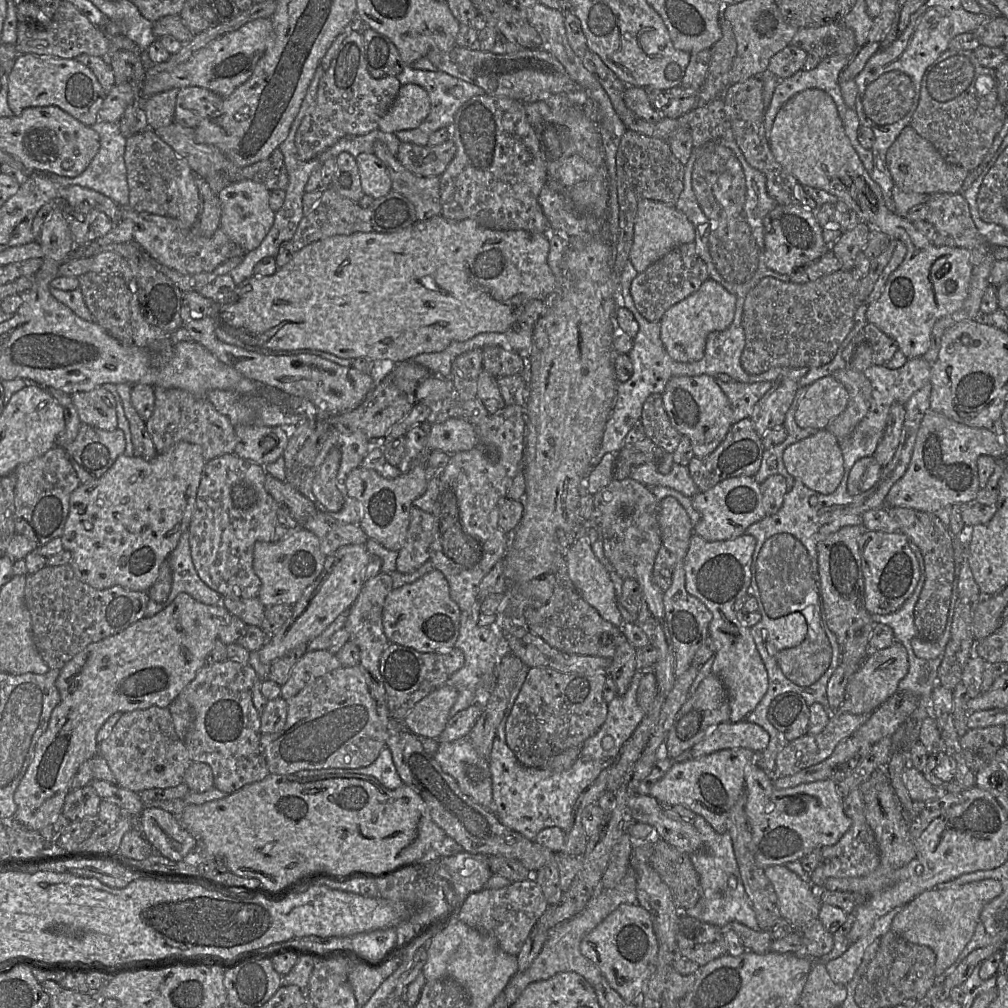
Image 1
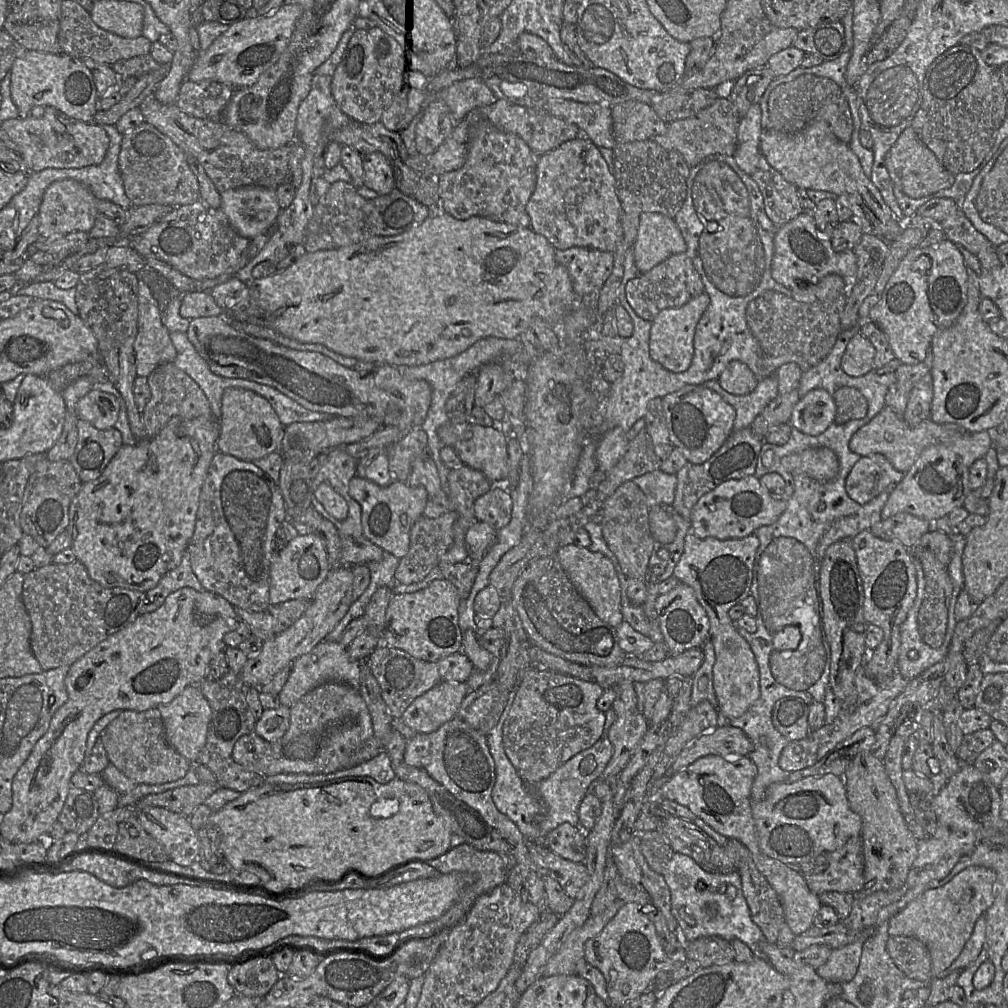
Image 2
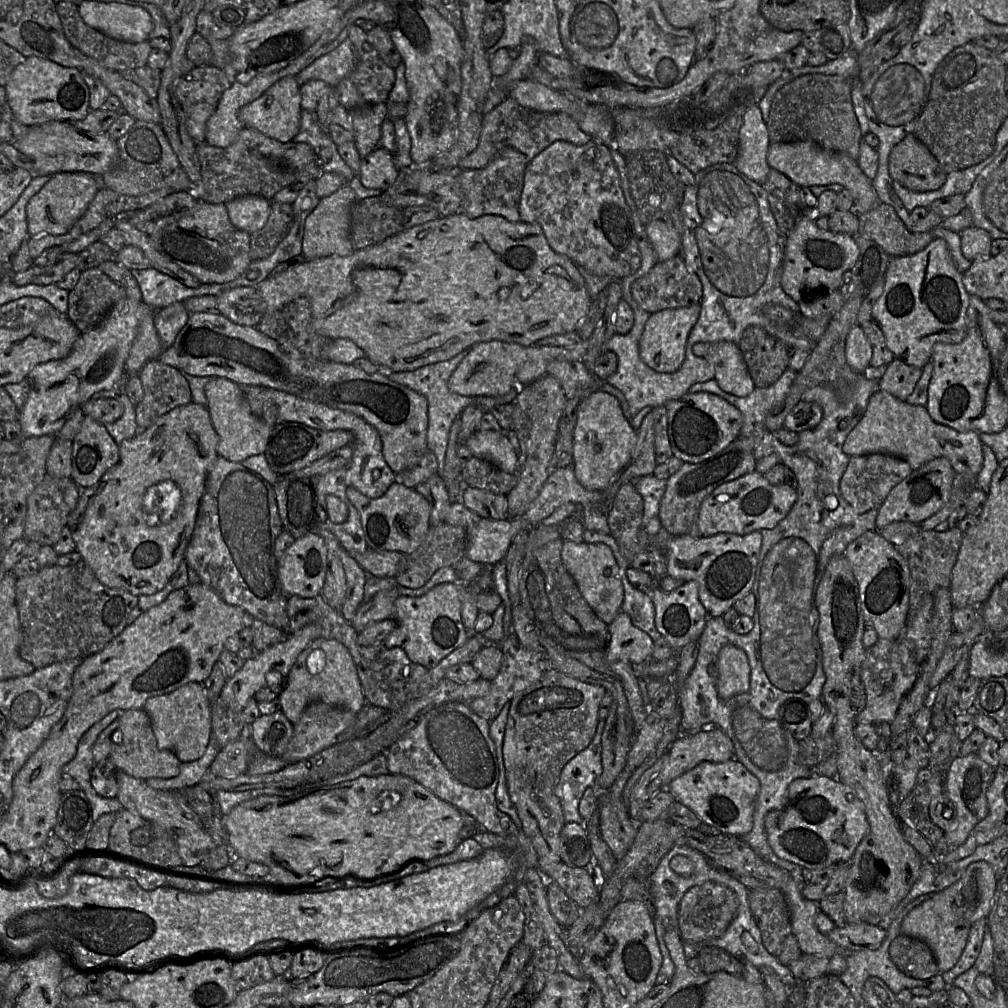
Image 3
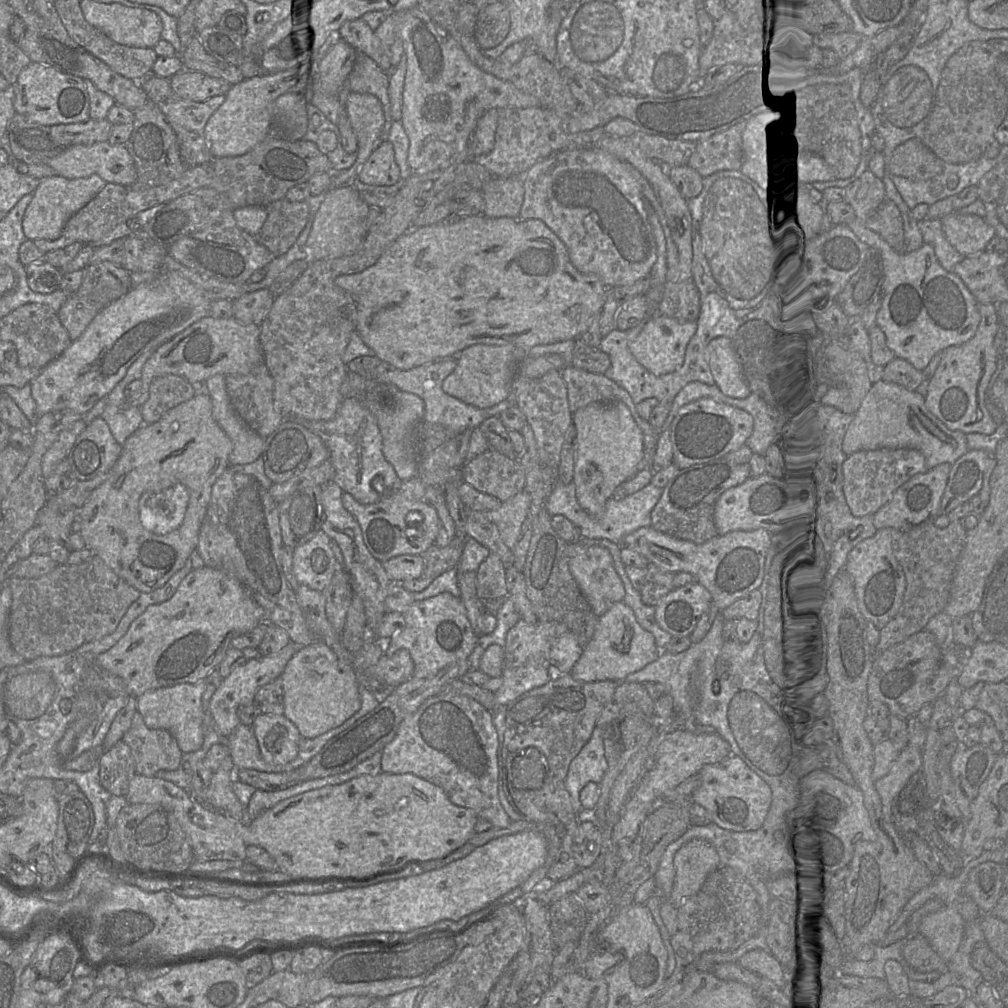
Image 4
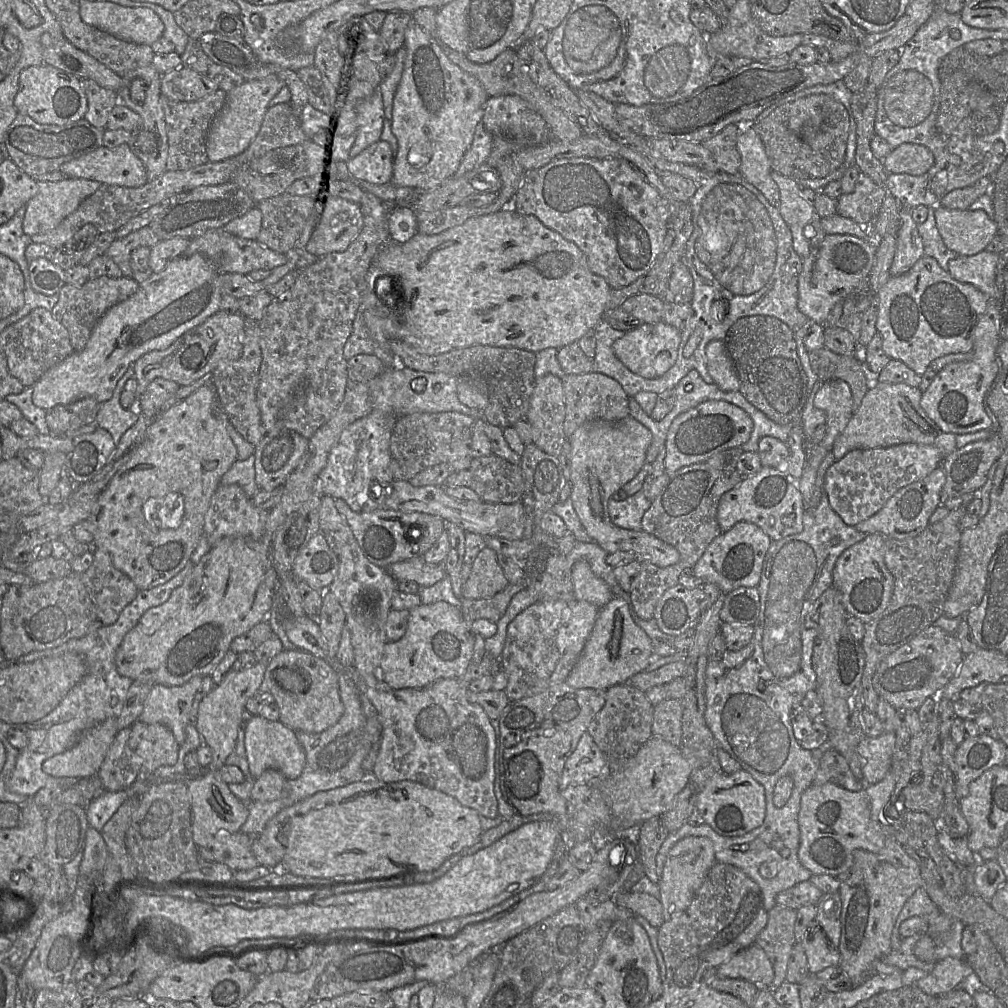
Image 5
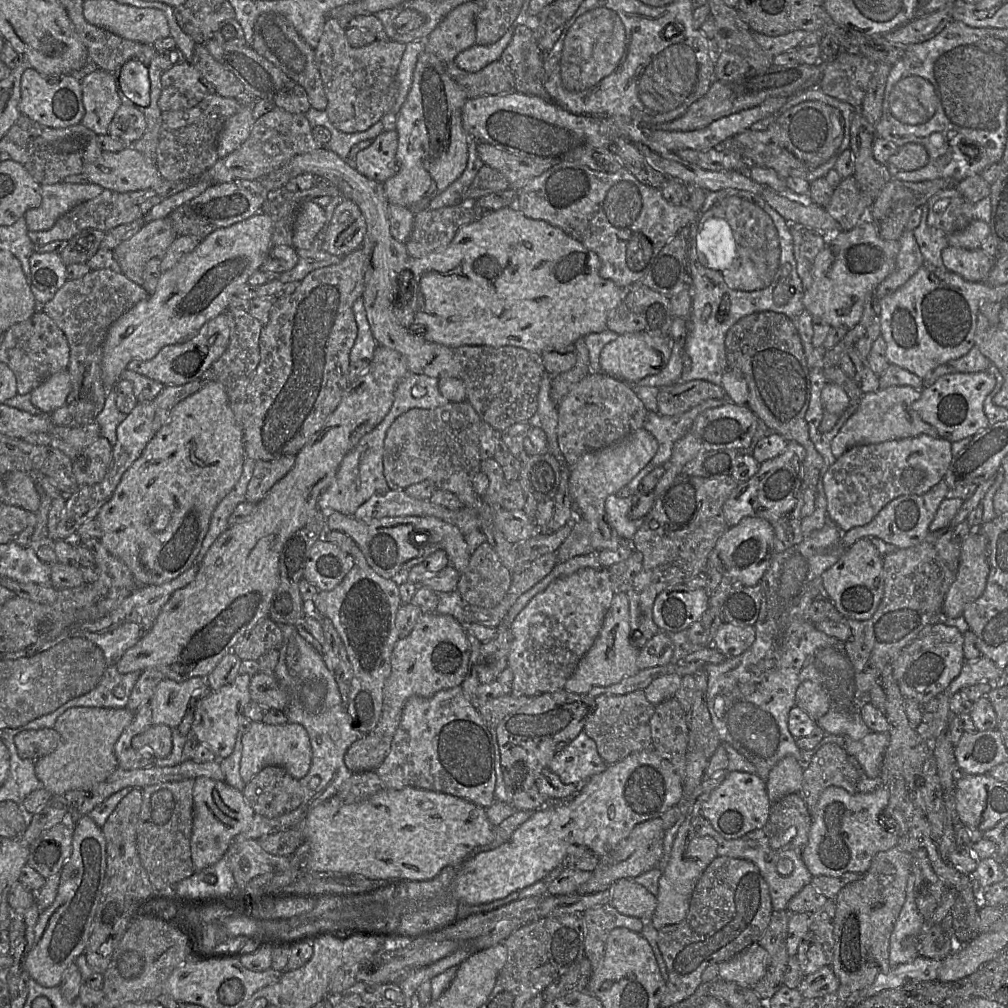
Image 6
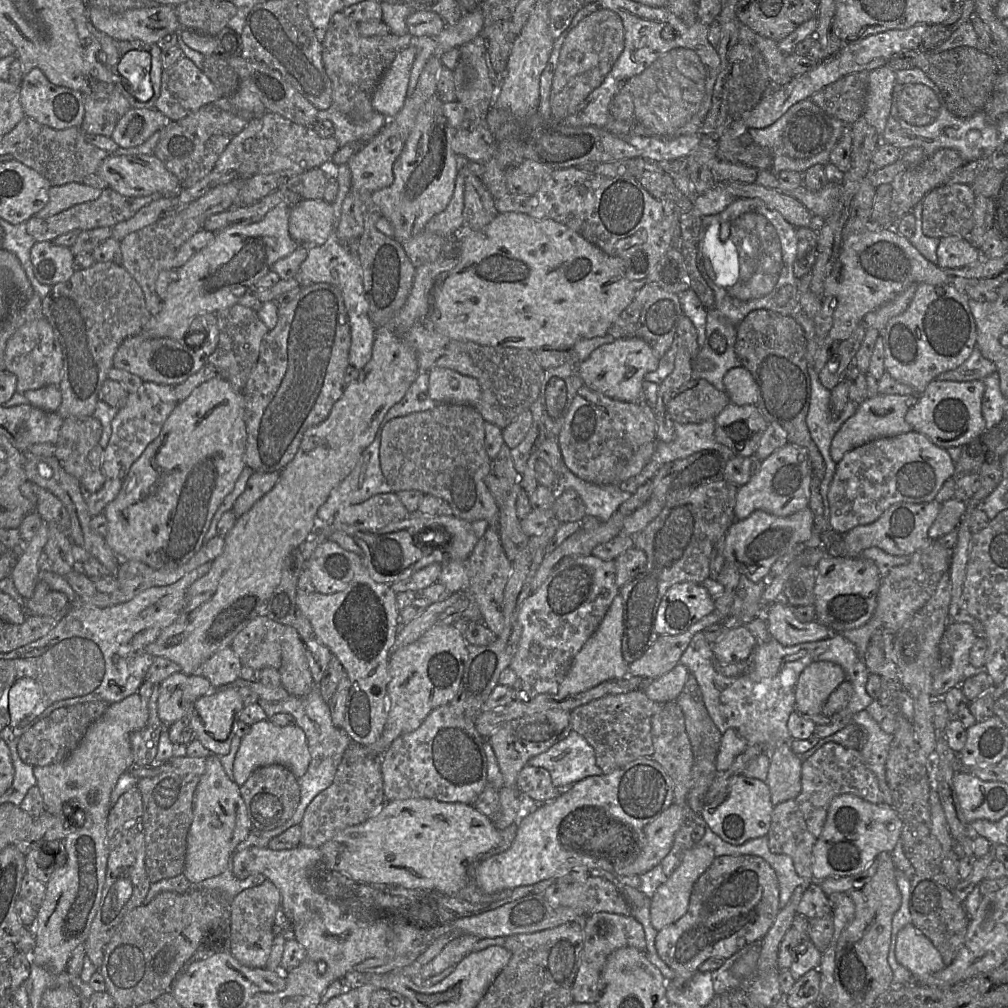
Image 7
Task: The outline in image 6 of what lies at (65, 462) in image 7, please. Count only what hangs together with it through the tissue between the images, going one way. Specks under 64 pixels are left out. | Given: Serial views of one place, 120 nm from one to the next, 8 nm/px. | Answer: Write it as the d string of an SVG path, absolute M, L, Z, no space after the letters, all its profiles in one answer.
M96 421L76 427L53 426L48 435L51 439L50 445L71 459L101 436L100 426Z

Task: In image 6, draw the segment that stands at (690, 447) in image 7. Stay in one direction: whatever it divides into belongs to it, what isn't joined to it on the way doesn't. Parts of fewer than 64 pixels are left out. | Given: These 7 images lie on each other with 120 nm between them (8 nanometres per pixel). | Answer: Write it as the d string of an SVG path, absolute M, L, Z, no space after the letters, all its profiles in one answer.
M727 396L723 399L708 399L675 416L661 416L657 412L648 411L643 427L654 436L658 443L657 451L649 462L653 468L664 466L669 461L674 444L688 432L698 414L726 403L732 403Z

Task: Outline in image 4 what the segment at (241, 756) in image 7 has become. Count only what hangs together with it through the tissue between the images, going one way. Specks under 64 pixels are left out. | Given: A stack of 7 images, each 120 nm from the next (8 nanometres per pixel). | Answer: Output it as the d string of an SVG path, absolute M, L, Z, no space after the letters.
M260 714L251 728L265 762L284 765L296 758L302 738L294 724L283 715Z

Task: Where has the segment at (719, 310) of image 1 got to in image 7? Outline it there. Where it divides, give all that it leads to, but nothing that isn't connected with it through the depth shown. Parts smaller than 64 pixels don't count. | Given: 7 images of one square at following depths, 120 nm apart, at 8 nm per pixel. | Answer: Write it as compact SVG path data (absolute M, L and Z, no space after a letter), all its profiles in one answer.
M640 338L616 339L600 346L580 362L579 374L589 389L615 400L635 403L643 401L644 376L658 368L659 360L648 343Z

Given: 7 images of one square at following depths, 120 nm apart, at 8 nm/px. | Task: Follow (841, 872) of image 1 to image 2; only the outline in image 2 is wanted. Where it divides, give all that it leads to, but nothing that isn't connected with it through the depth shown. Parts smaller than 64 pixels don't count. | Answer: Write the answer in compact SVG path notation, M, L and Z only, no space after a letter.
M853 836L839 849L829 852L829 865L819 874L805 874L809 889L820 895L824 892L857 893L864 884L863 841Z

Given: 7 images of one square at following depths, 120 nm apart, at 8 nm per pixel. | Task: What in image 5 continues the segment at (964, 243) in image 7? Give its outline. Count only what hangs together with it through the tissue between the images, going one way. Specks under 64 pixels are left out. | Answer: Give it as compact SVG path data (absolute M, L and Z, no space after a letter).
M987 251L972 256L958 255L950 260L948 273L961 283L971 284L989 297L998 301L998 288L995 282L995 269L998 254Z

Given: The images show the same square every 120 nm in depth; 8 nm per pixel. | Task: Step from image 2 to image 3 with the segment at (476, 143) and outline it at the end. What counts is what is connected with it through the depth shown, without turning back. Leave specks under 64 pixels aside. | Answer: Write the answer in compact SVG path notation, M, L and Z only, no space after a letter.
M505 147L484 168L455 171L463 191L461 212L470 218L499 215L510 222L520 222L519 206L528 164L524 154L512 147Z

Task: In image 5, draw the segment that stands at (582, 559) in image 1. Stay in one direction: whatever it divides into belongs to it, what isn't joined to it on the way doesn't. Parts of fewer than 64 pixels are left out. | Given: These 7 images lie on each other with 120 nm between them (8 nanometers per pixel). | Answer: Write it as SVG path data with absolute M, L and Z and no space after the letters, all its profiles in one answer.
M579 560L572 565L571 577L574 595L578 600L602 608L614 597L609 585L594 574L586 560Z

